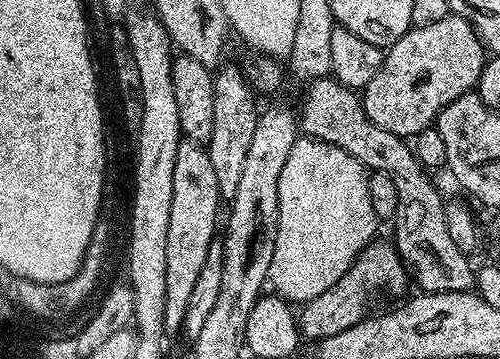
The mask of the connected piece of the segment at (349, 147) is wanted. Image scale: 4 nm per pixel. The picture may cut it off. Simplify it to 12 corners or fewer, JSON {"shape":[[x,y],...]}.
{"shape":[[314,79],[299,127],[399,189],[395,246],[422,292],[473,291],[430,172],[362,96]]}

